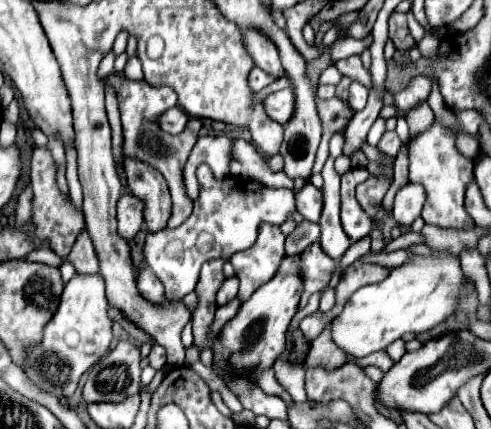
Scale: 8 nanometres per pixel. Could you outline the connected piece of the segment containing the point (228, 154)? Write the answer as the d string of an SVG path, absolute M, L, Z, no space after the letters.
M202 136L198 138L188 162L186 162L186 168L184 168L184 182L186 182L186 190L188 190L188 196L192 200L198 198L198 192L200 192L200 184L196 180L196 168L200 164L208 164L214 178L220 180L220 178L228 178L228 164L232 162L232 144L230 144L230 138L226 136Z

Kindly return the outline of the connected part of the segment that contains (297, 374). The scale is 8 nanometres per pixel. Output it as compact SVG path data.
M282 358L276 360L274 364L274 372L278 382L290 392L290 396L294 398L294 402L306 402L306 392L304 392L304 368L296 366L292 368L290 364L286 364Z

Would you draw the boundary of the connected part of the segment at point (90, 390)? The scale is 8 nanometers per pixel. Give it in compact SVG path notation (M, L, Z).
M118 342L114 350L102 356L90 370L82 390L82 396L88 404L94 402L120 402L132 394L140 392L140 348L130 342Z

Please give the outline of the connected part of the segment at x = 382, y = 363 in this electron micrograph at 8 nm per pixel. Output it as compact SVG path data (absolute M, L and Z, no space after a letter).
M382 350L382 352L376 352L376 354L368 354L364 360L356 360L356 358L348 358L350 362L356 362L356 364L360 364L360 366L368 366L368 364L374 364L374 366L378 366L382 372L388 372L390 368L392 368L392 358L386 354L386 350Z

